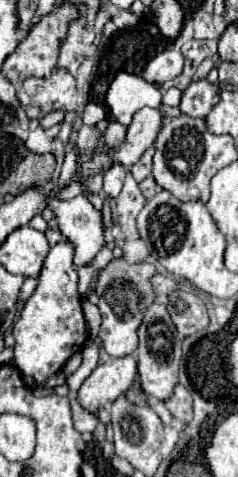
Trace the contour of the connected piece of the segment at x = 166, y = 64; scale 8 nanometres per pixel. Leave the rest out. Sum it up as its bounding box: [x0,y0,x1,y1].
[139,49,183,85]

